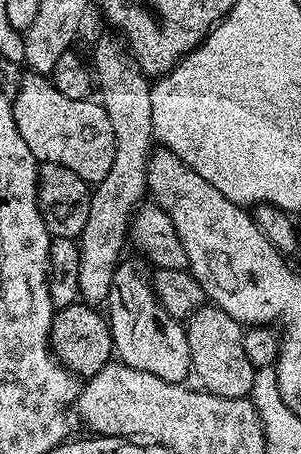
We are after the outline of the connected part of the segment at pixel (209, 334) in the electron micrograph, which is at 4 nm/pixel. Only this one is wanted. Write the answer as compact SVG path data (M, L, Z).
M204 304L186 319L185 329L191 369L194 377L199 377L198 385L207 393L217 396L248 397L255 383L257 371L253 364L249 364L249 356L245 356L245 347L241 344L244 327L237 320L233 320L231 311Z

